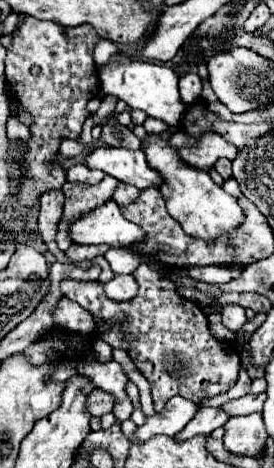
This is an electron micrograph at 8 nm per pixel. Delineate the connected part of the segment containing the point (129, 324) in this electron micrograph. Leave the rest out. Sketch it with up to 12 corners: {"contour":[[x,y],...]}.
{"contour":[[139,265],[139,293],[63,281],[97,339],[129,353],[155,411],[229,391],[239,353],[201,305]]}

